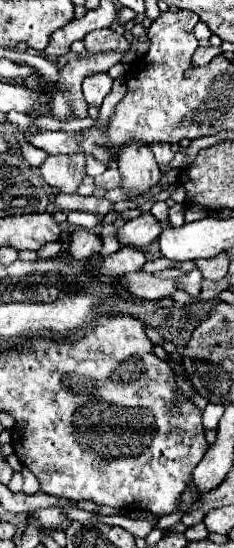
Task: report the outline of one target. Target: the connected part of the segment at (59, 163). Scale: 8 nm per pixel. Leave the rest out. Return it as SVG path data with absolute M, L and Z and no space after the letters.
M77 153L77 155L53 155L53 157L47 157L43 163L41 163L41 175L45 179L45 183L49 187L55 187L59 193L77 193L77 187L79 183L87 177L85 173L85 155Z

